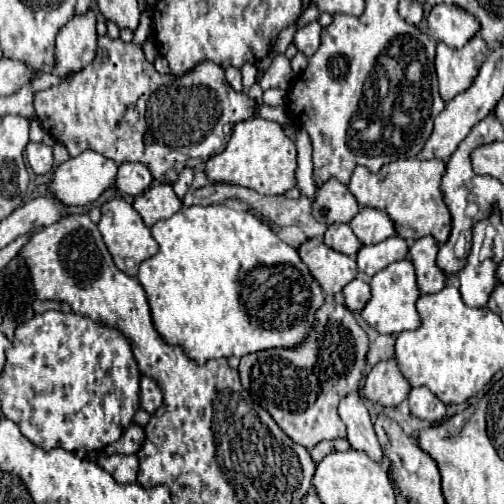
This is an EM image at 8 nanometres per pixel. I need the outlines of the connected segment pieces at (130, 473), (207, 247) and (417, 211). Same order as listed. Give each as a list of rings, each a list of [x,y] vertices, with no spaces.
[[[112,454],[112,456],[100,456],[96,462],[112,474],[112,478],[120,484],[136,482],[138,474],[138,456],[136,454]]]
[[[210,204],[210,206],[192,206],[192,208],[182,208],[180,212],[176,212],[174,216],[160,220],[152,226],[152,236],[154,240],[160,244],[160,250],[144,260],[140,264],[138,270],[138,282],[142,284],[148,304],[150,304],[150,314],[152,314],[152,322],[156,332],[162,336],[162,340],[166,344],[172,346],[180,346],[188,358],[192,358],[198,366],[204,366],[208,360],[212,358],[228,358],[228,356],[244,356],[248,352],[258,352],[264,348],[292,348],[296,344],[300,344],[300,340],[304,340],[304,336],[308,334],[308,328],[312,326],[314,320],[314,312],[324,304],[324,290],[320,288],[320,284],[316,284],[314,276],[308,272],[306,264],[300,260],[298,252],[288,246],[286,242],[282,242],[272,228],[262,222],[260,218],[256,218],[252,212],[240,212],[234,210],[230,206],[224,204]]]
[[[420,158],[396,160],[376,174],[372,174],[364,166],[356,166],[348,190],[352,192],[352,196],[360,206],[370,206],[386,212],[394,224],[396,236],[404,240],[418,240],[424,236],[432,236],[438,242],[438,246],[442,246],[452,230],[452,218],[442,200],[440,190],[440,178],[444,174],[444,168],[446,164],[442,160],[420,160]]]

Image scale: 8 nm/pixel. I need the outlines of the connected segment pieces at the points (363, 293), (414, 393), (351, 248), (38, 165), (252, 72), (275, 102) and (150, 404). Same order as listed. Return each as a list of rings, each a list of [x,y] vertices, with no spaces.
[[[354,278],[344,290],[344,304],[350,308],[350,310],[360,310],[364,308],[364,304],[368,302],[368,296],[370,296],[370,286],[362,280],[362,278]]]
[[[424,386],[410,390],[408,404],[410,404],[410,414],[420,420],[440,422],[446,414],[446,406]]]
[[[330,224],[324,234],[324,244],[340,254],[350,256],[350,258],[354,258],[362,246],[348,224]]]
[[[30,142],[26,146],[26,158],[28,164],[32,166],[32,170],[36,174],[48,174],[54,168],[54,156],[52,156],[52,148],[42,144],[42,142]]]
[[[244,64],[244,66],[240,68],[240,72],[242,72],[244,92],[248,92],[248,88],[256,82],[256,74],[258,74],[258,70],[256,70],[256,66],[254,66],[254,64]]]
[[[270,88],[264,92],[264,104],[268,106],[284,106],[286,102],[286,92],[278,88]]]
[[[148,376],[140,378],[140,408],[144,408],[148,414],[160,408],[160,388],[156,388],[156,382],[148,380]]]

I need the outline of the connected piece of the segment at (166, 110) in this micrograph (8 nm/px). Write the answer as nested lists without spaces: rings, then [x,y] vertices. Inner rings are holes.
[[[110,36],[98,38],[100,50],[106,50],[108,60],[102,60],[100,54],[92,60],[90,66],[82,68],[74,78],[62,82],[60,86],[52,86],[34,94],[34,110],[42,128],[60,144],[64,144],[70,156],[78,156],[84,150],[94,150],[116,164],[124,162],[140,162],[144,164],[156,182],[174,184],[178,174],[186,166],[196,166],[206,162],[210,156],[218,154],[222,146],[228,144],[232,128],[254,116],[256,102],[250,100],[244,92],[234,92],[232,86],[224,78],[224,68],[212,62],[198,64],[188,76],[178,76],[178,88],[162,88],[170,86],[176,78],[158,74],[156,68],[146,60],[142,46],[130,42],[112,40]],[[130,104],[136,104],[140,110],[140,120],[136,124],[128,124],[124,120],[124,112]]]

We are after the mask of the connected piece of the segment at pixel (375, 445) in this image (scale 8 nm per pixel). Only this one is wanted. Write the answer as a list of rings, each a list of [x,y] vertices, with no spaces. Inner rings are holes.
[[[352,392],[350,398],[344,398],[338,406],[338,414],[348,428],[348,442],[354,450],[366,452],[374,462],[382,462],[382,446],[376,438],[372,418],[364,402],[360,402],[358,392]]]

